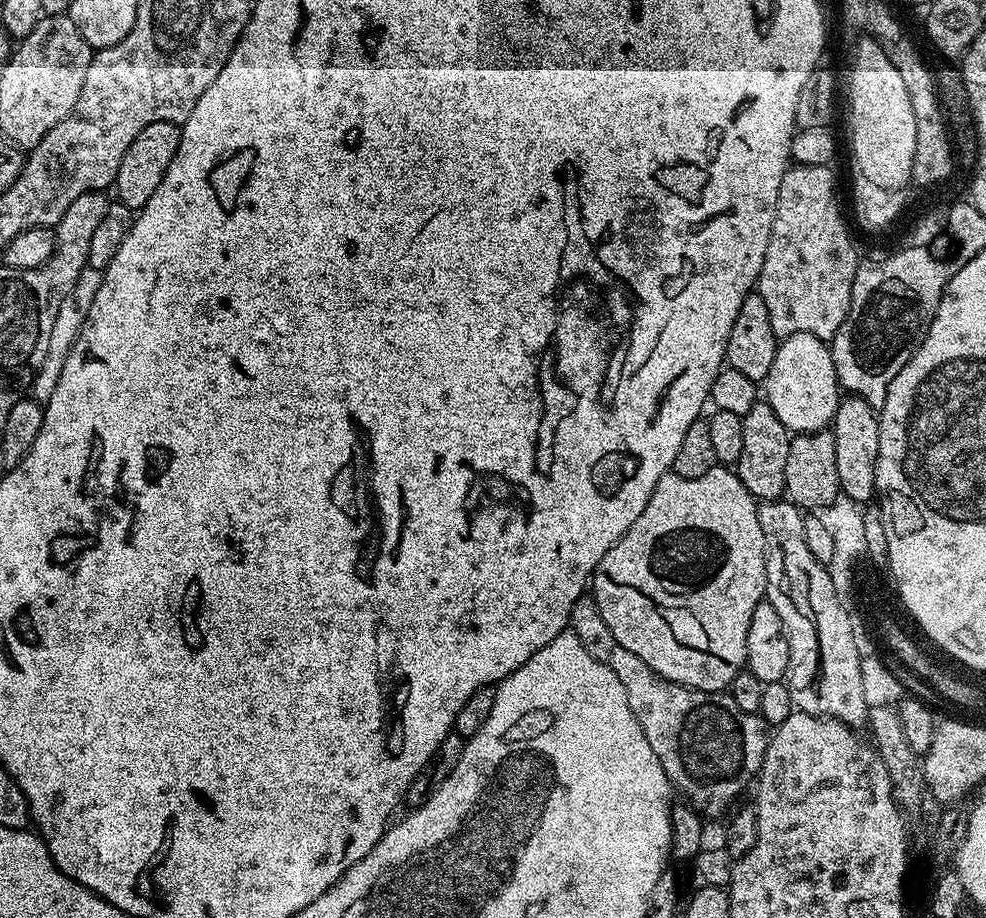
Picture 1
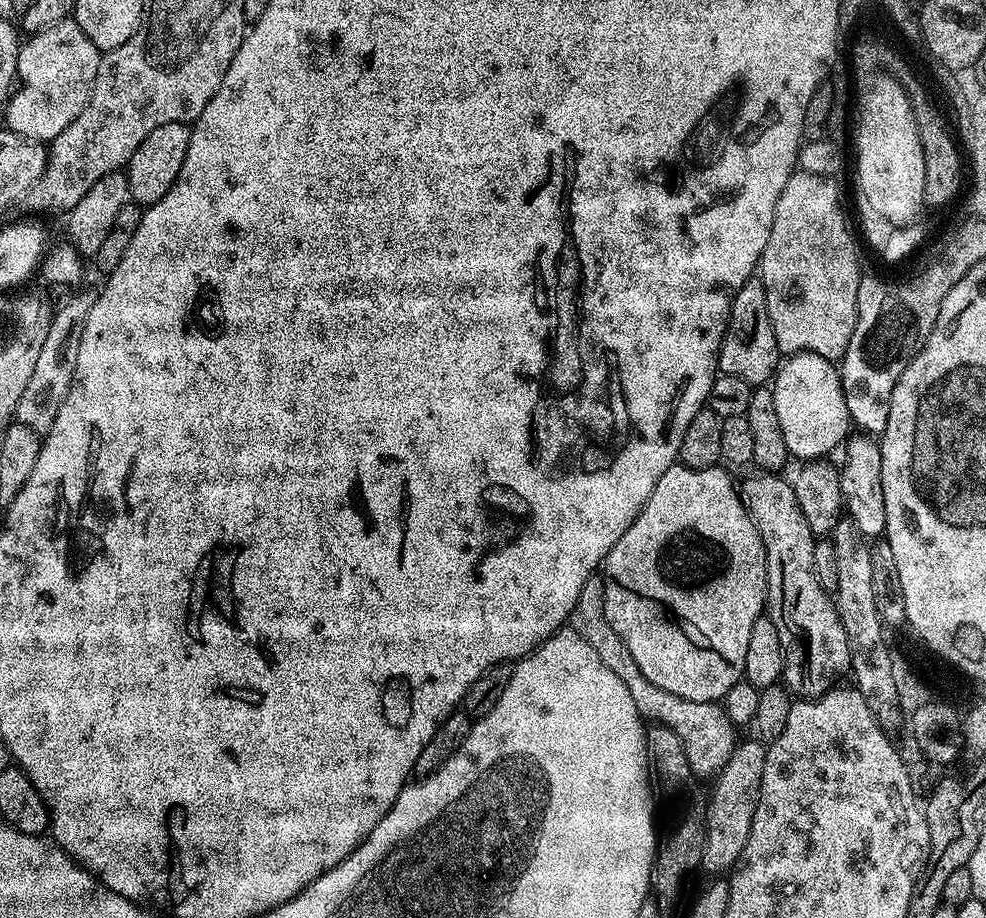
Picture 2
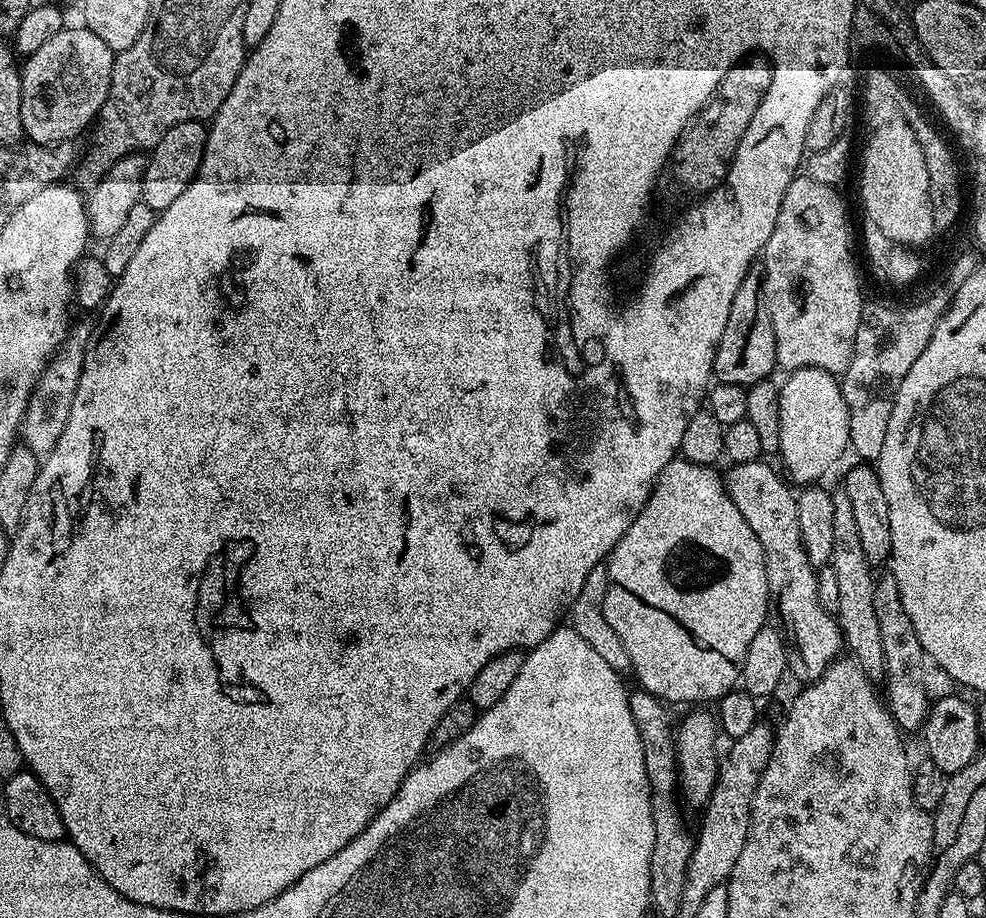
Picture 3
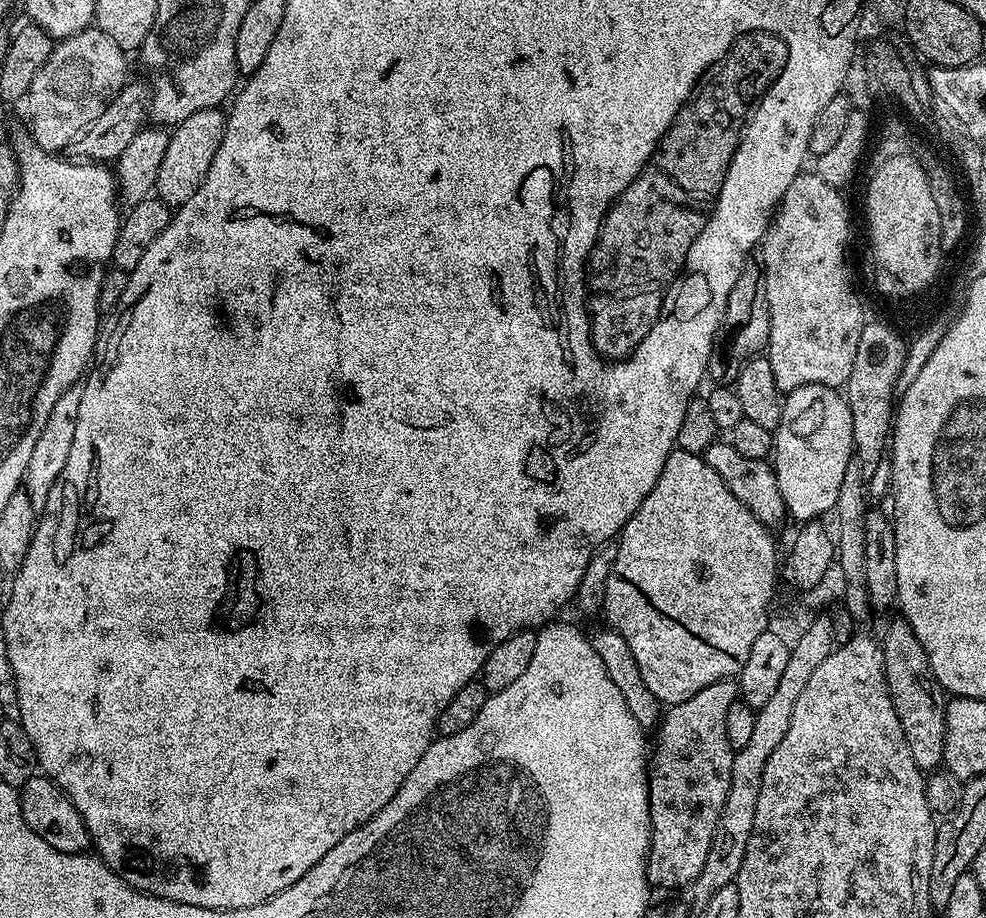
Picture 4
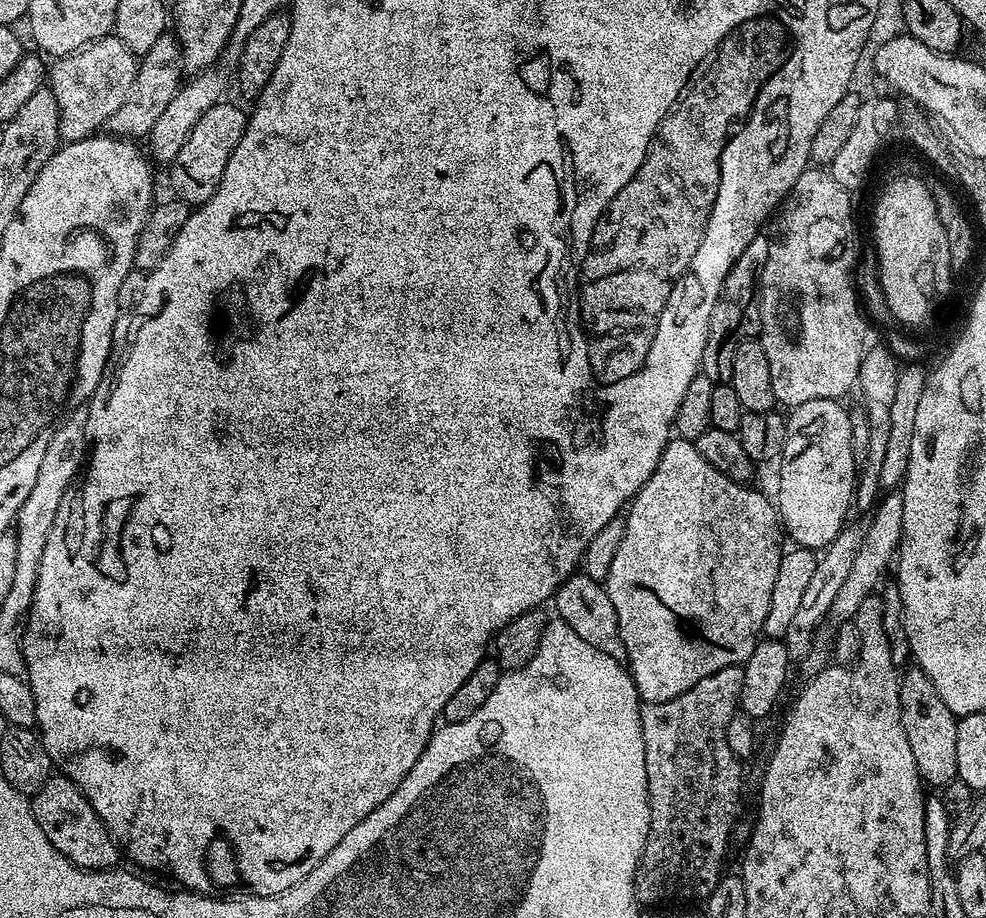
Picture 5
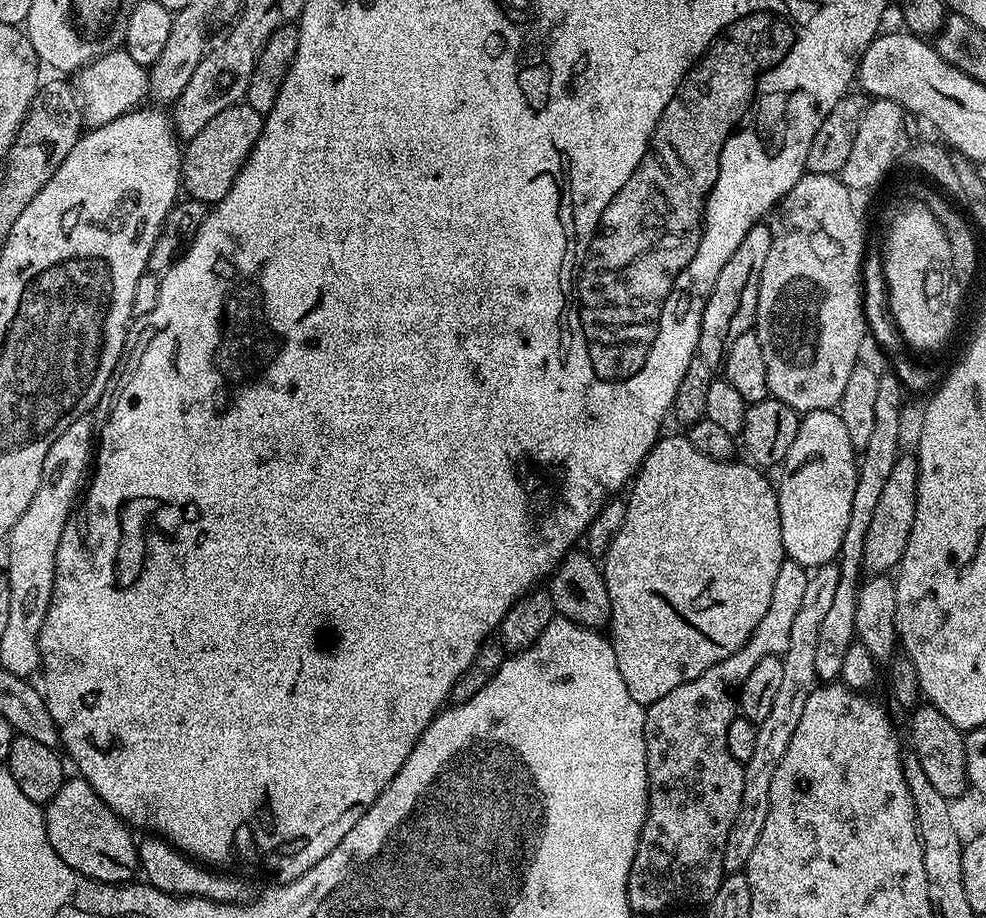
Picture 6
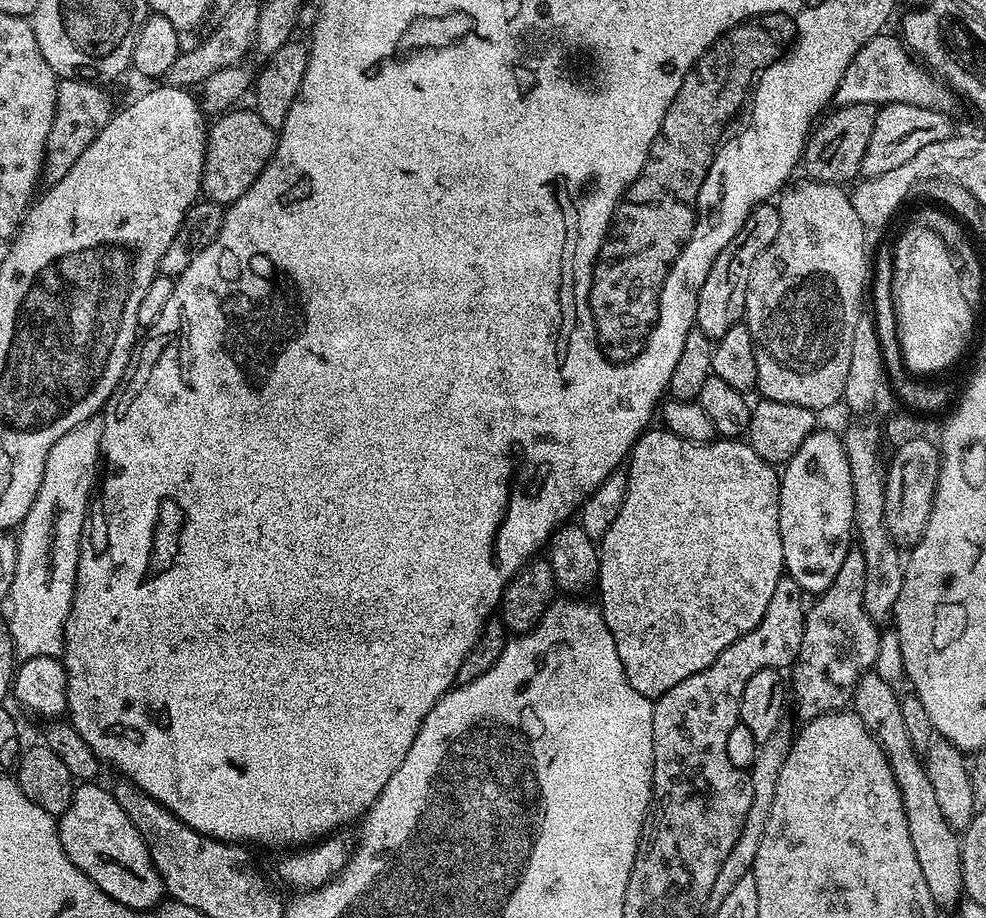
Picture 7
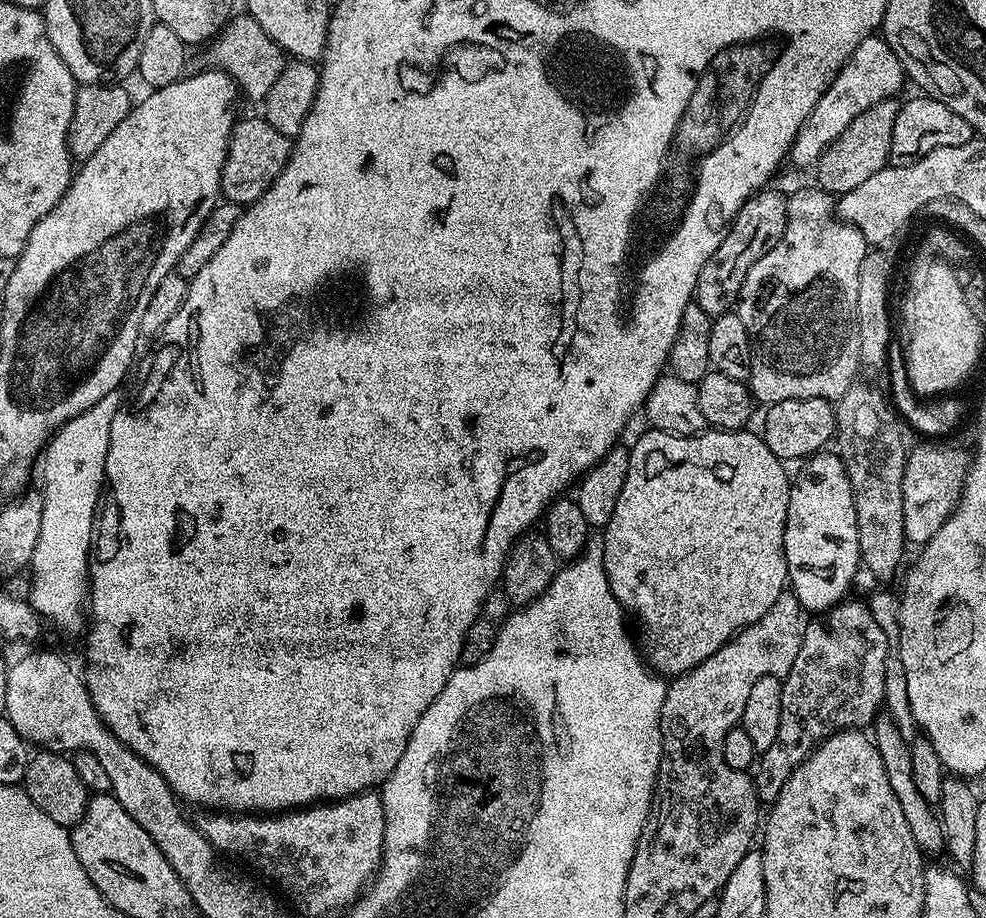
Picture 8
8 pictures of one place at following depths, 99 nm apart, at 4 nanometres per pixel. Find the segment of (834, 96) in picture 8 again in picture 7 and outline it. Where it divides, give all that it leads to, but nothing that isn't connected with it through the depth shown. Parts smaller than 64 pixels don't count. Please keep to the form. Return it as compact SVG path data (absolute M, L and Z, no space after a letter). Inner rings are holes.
M895 35L876 36L846 66L842 82L834 97L837 105L846 104L897 104L906 102L919 108L933 108L945 114L951 113L954 93L943 80L937 78L923 63L917 62ZM916 63L916 64L915 64Z

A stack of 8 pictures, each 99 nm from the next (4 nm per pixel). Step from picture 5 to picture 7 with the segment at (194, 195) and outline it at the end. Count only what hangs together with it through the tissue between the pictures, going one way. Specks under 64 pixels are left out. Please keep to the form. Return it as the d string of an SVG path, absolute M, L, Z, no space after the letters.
M244 106L217 115L213 120L216 121L211 121L208 129L208 145L204 155L204 170L200 191L214 203L227 206L234 203L238 198L242 198L242 194L246 194L246 190L250 190L250 186L254 186L258 174L262 174L262 170L268 165L274 154L278 132L277 129L266 126L266 122L262 122L262 118L255 110L248 109L247 112Z

